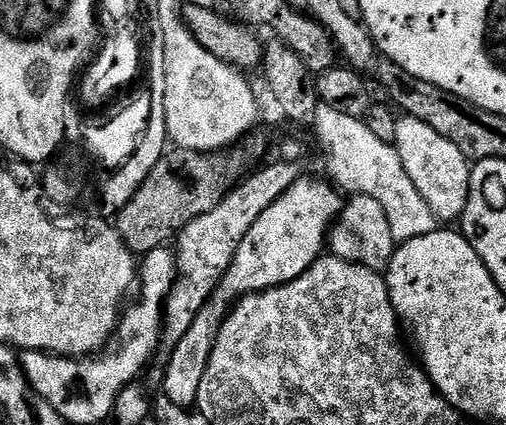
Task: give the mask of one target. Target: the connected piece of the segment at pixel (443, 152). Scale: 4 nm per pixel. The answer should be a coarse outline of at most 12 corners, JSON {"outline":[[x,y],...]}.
{"outline":[[399,118],[393,144],[442,223],[468,205],[471,160],[436,129]]}

